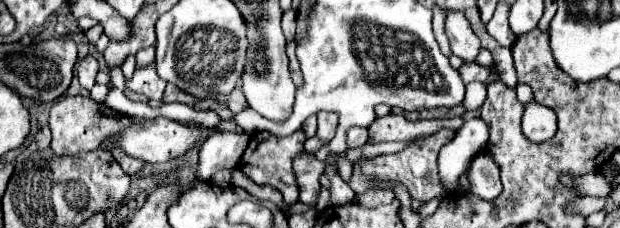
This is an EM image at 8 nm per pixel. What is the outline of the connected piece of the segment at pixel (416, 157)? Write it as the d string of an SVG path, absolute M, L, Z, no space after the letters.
M443 128L437 134L421 140L421 142L413 142L409 144L405 150L397 152L397 154L383 154L383 156L375 156L371 160L365 160L363 164L355 164L355 172L351 178L351 188L355 190L355 194L363 194L365 190L369 190L369 178L377 176L377 178L385 178L391 182L401 182L409 188L409 194L413 200L421 200L421 202L429 202L435 196L439 196L443 192L443 186L439 182L439 174L437 174L437 154L439 148L443 144L447 144L451 138L455 136L455 130Z

